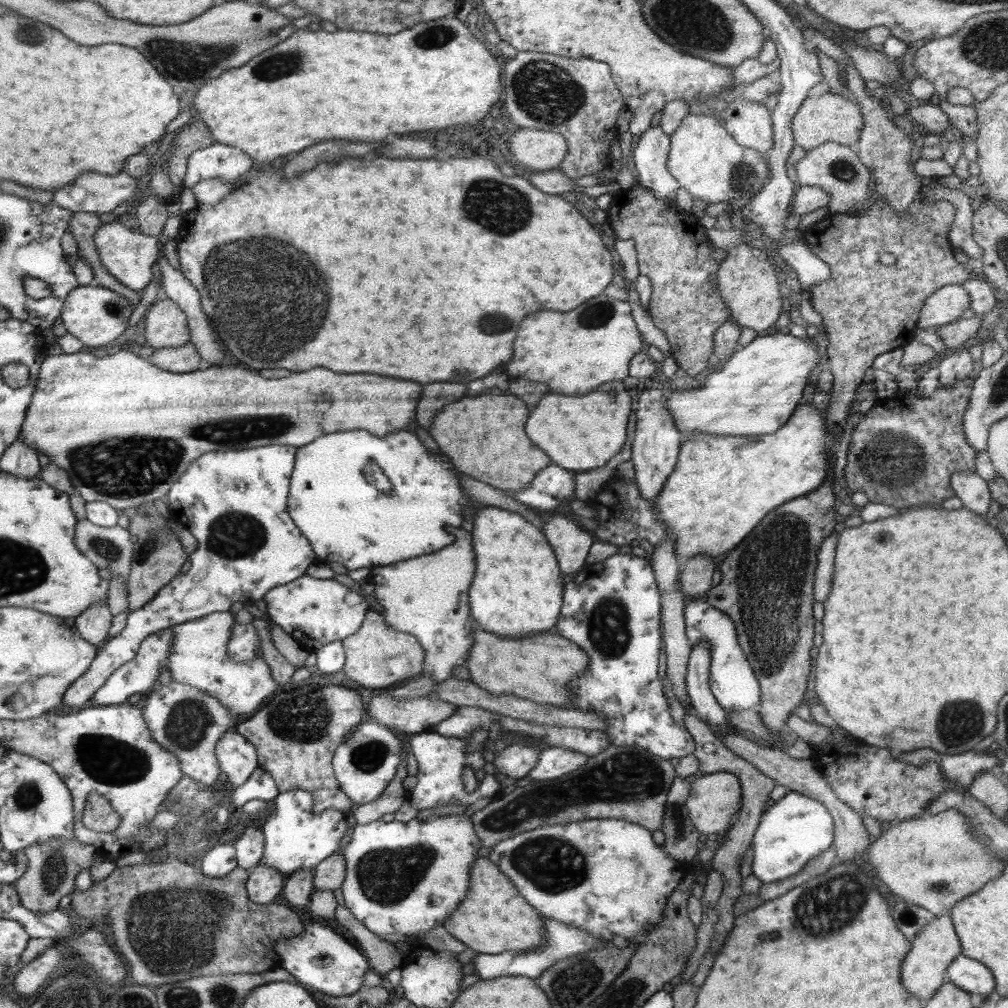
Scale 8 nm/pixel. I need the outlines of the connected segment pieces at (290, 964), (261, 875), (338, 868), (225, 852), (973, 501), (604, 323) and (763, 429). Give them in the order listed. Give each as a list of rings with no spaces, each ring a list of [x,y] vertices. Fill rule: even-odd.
[[[318,917],[316,922],[310,922],[310,924],[305,925],[305,931],[302,931],[301,935],[294,935],[290,939],[279,940],[273,944],[273,949],[278,957],[278,966],[284,967],[297,982],[306,984],[310,988],[321,990],[328,996],[350,996],[356,994],[363,985],[364,974],[372,970],[365,954],[356,943],[352,943],[344,936],[336,933],[336,930],[328,924],[328,921],[320,922]]]
[[[258,864],[248,873],[247,895],[252,902],[268,904],[283,892],[286,877],[279,870]]]
[[[340,851],[332,853],[314,868],[313,886],[316,891],[335,891],[342,887],[346,874],[346,861]]]
[[[234,844],[215,845],[204,851],[197,862],[199,869],[210,878],[222,878],[237,867],[237,852]]]
[[[954,471],[951,487],[963,506],[982,516],[988,509],[991,494],[987,482],[974,471]]]
[[[596,296],[572,312],[542,310],[526,316],[518,328],[514,358],[506,372],[544,382],[554,394],[583,396],[602,382],[624,380],[629,375],[630,360],[642,350],[642,340],[628,301]]]
[[[781,333],[760,336],[742,349],[732,352],[720,371],[706,373],[707,379],[703,384],[684,391],[673,390],[666,399],[666,406],[686,439],[696,433],[726,436],[767,435],[776,432],[800,406],[802,391],[809,385],[810,374],[816,368],[818,360],[818,345],[814,339],[805,341]]]

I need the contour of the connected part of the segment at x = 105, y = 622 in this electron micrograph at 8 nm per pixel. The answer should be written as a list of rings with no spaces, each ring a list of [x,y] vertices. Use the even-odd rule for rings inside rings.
[[[107,602],[91,604],[74,618],[74,631],[98,648],[104,639],[108,639],[112,617]]]

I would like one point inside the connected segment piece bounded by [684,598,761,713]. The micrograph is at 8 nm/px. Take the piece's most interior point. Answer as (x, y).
(732, 680)

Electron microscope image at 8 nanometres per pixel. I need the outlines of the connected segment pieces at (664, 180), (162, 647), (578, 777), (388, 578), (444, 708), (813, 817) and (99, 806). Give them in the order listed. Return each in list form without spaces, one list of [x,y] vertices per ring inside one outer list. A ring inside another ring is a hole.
[[[648,127],[634,150],[638,185],[649,188],[663,202],[676,203],[679,182],[667,167],[670,137],[658,127]]]
[[[170,629],[153,632],[147,636],[139,646],[134,658],[115,670],[108,680],[94,693],[91,698],[94,705],[122,705],[127,704],[132,694],[150,694],[155,684],[158,683],[160,670],[167,667],[169,651],[174,642],[174,635]]]
[[[611,745],[567,776],[530,784],[521,783],[508,795],[494,798],[488,806],[472,814],[470,820],[482,846],[486,847],[494,846],[499,840],[516,836],[520,832],[586,819],[616,818],[642,825],[651,831],[661,830],[664,805],[676,777],[675,768],[668,759],[653,756],[648,750],[638,747]]]
[[[446,525],[446,531],[453,536],[452,543],[436,552],[416,556],[408,560],[399,560],[386,566],[373,567],[367,579],[374,583],[375,602],[384,608],[383,617],[394,631],[415,636],[425,652],[423,673],[432,682],[441,683],[450,675],[464,675],[469,650],[473,647],[473,630],[476,622],[470,618],[468,608],[468,588],[474,578],[474,548],[472,534],[463,527]]]
[[[378,690],[374,692],[378,692],[376,696],[372,697],[372,701],[370,701],[369,706],[366,706],[367,710],[367,720],[374,720],[376,723],[380,723],[385,727],[388,727],[392,732],[400,731],[406,735],[413,735],[418,732],[430,731],[433,727],[438,725],[442,720],[446,719],[447,716],[455,713],[457,706],[452,704],[451,702],[443,701],[442,699],[433,699],[431,700],[427,696],[421,697],[413,697],[413,698],[405,698],[404,700],[395,700],[395,696],[391,696],[391,692],[379,693]]]
[[[789,791],[783,798],[775,800],[770,806],[770,810],[763,814],[759,825],[755,830],[751,848],[754,850],[752,862],[752,877],[759,883],[772,883],[778,880],[784,880],[788,876],[796,876],[805,864],[815,856],[824,852],[834,840],[833,818],[826,810],[825,806],[814,798],[810,798],[803,793]]]
[[[90,793],[86,797],[86,808],[83,813],[82,824],[97,833],[108,834],[119,827],[120,816],[109,805],[108,800],[98,793]]]

